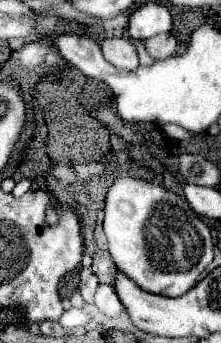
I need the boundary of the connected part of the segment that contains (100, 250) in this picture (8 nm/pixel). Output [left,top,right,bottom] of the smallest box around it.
[93,217,117,283]

